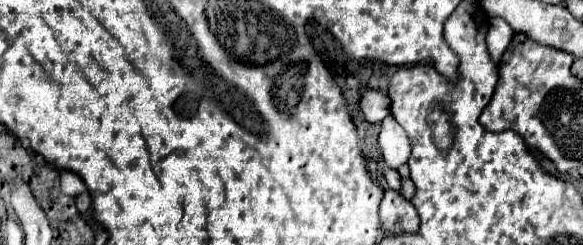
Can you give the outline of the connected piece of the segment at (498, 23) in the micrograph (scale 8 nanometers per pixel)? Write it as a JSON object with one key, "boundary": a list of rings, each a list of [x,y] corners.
{"boundary":[[[491,18],[491,26],[489,26],[489,34],[487,34],[487,48],[495,62],[499,62],[501,54],[509,46],[513,34],[515,34],[513,28],[503,18]]]}

